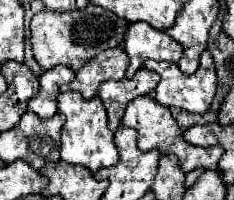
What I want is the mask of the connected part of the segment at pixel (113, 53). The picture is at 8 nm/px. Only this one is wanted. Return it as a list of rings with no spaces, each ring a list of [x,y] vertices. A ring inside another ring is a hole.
[[[122,48],[104,50],[98,56],[94,56],[92,60],[88,60],[76,72],[76,78],[72,82],[62,84],[60,92],[76,90],[84,98],[92,98],[102,82],[122,80],[126,74],[126,68],[128,68],[128,60],[126,60],[126,52],[122,52]]]

